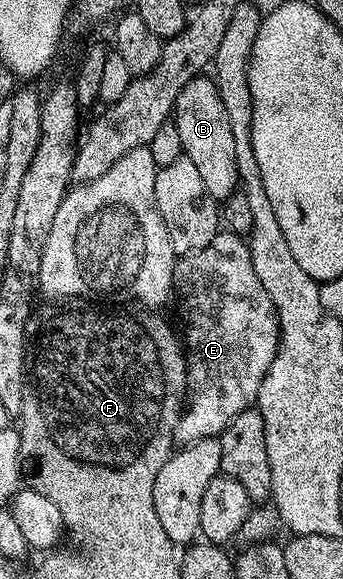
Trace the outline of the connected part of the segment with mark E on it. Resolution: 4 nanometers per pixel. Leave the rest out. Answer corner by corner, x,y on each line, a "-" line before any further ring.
219,232
212,240
212,244
208,244
208,248
200,248
200,252
179,257
174,268
174,286
176,287
176,298
178,294
178,310
182,313
182,326
186,329
184,353
186,355
186,384
188,387
188,397
184,403
180,420
176,424
174,440
178,444
189,444
205,438
218,438
222,430
228,428
228,424
232,420
236,420
236,416
240,416
240,412
251,409
257,403
260,384
278,351
278,313
268,296
268,292
264,292
264,284
260,284
260,276
256,276
256,268
252,268
250,247
247,239
241,234

